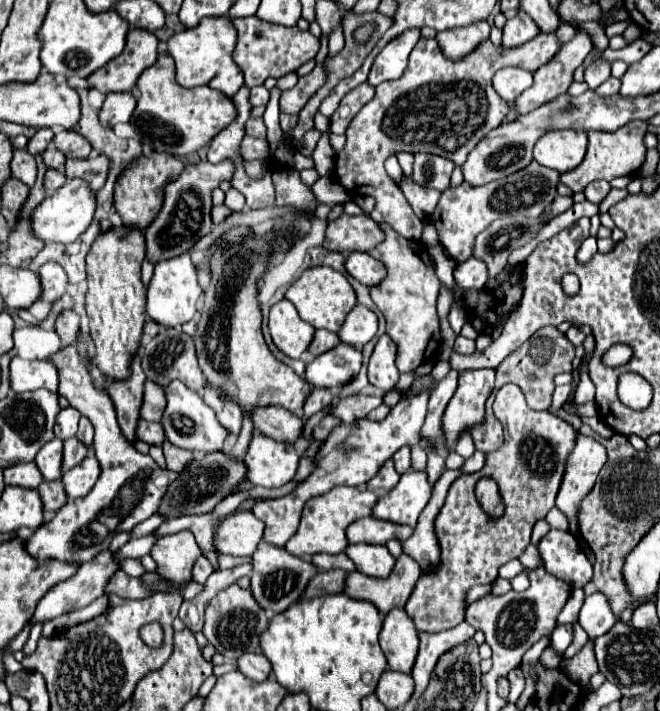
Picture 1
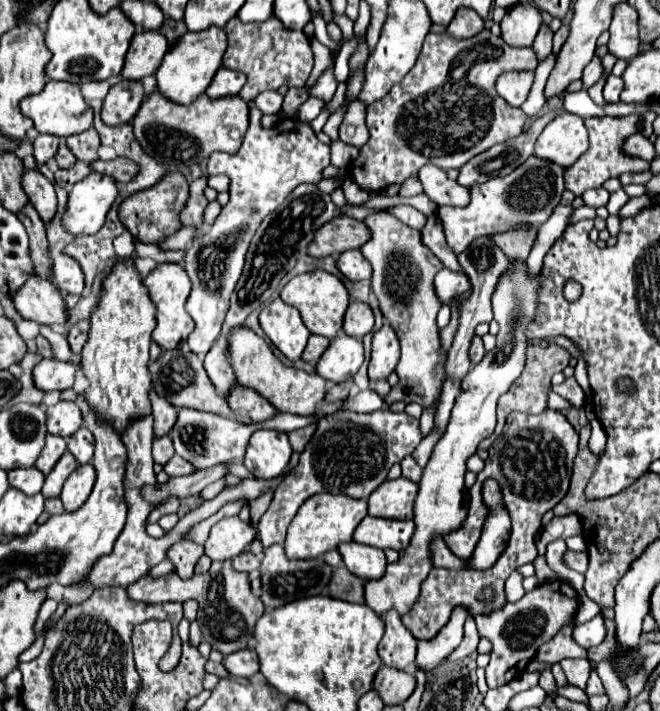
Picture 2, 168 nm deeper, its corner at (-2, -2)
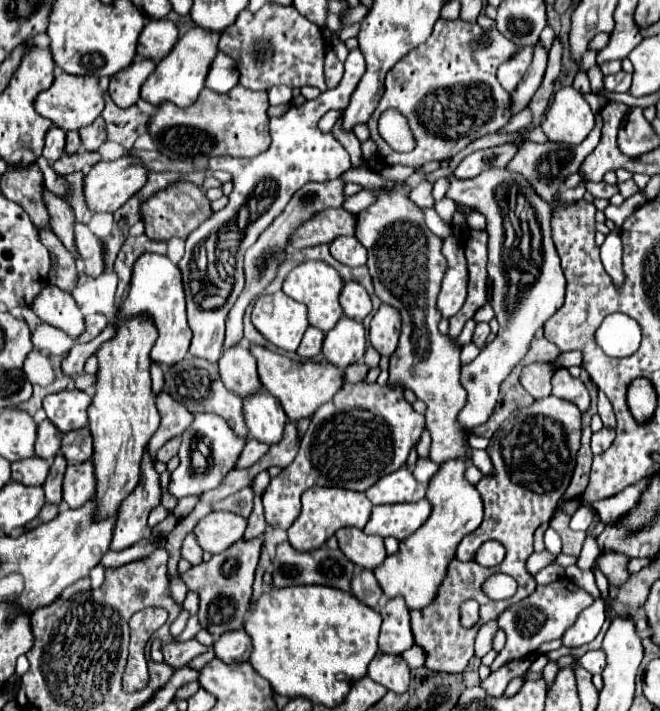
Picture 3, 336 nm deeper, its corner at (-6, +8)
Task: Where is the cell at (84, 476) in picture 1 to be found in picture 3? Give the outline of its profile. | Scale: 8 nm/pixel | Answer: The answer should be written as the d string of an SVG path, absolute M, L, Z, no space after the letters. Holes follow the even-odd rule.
M93 460L69 464L63 482L63 500L69 508L83 506L95 494L93 486Z

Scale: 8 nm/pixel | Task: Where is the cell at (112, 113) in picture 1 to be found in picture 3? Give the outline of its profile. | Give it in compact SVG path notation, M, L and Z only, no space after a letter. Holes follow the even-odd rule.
M135 60L133 66L127 66L121 70L121 74L115 74L109 84L109 96L113 102L121 108L129 108L139 100L141 86L149 78L149 74L155 70L153 60Z

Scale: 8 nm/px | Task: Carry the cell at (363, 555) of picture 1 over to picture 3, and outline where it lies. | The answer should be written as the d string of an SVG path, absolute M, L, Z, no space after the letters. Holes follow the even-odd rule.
M341 528L335 536L339 540L341 552L361 568L373 570L387 558L381 536L369 536L359 528Z

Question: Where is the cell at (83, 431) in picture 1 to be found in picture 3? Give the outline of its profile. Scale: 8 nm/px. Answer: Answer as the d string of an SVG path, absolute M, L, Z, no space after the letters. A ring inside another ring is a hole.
M85 428L81 430L73 430L69 434L63 436L63 456L67 458L67 462L85 462L93 456L93 440L91 434Z

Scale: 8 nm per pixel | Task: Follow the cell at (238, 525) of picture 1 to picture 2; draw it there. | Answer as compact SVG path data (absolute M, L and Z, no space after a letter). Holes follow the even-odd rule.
M235 518L219 520L205 540L205 556L211 560L231 560L243 552L255 538L255 530L249 522Z

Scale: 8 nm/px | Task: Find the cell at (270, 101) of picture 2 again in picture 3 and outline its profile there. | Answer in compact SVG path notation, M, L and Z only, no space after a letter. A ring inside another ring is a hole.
M273 86L269 92L269 104L289 104L291 102L291 98L293 98L293 94L291 94L291 88L287 88L287 86Z

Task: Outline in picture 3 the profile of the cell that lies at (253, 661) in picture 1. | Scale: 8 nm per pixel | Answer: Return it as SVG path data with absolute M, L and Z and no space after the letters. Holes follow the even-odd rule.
M235 630L221 634L219 640L213 644L213 650L223 662L247 662L249 654L253 652L251 646L253 644L249 634L245 634L245 630Z

